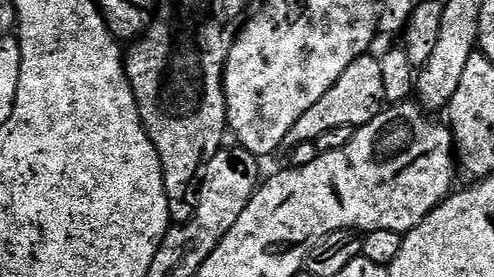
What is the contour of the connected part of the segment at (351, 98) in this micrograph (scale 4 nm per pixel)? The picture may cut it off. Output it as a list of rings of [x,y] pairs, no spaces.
[[[373,55],[360,57],[355,59],[355,63],[351,63],[351,67],[347,67],[347,71],[343,71],[335,87],[331,87],[331,91],[327,91],[327,95],[323,95],[323,99],[319,99],[319,103],[315,103],[315,107],[311,107],[311,111],[306,111],[299,119],[299,123],[295,123],[291,131],[287,131],[285,145],[292,147],[299,143],[317,142],[319,135],[335,131],[335,127],[364,127],[368,121],[375,120],[386,105],[383,95],[383,67],[380,60]]]

